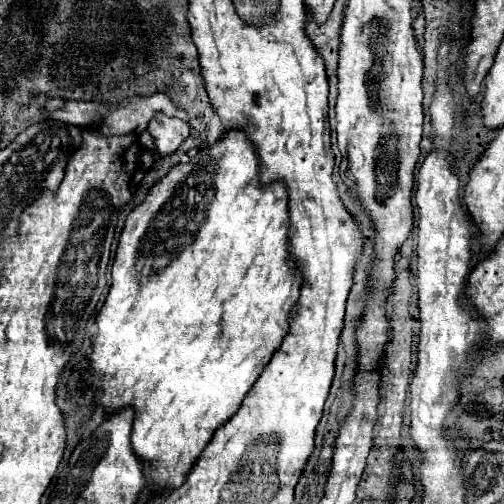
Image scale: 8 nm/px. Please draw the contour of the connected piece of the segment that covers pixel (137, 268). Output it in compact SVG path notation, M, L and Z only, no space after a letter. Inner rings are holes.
M229 130L225 132L217 142L207 144L199 150L199 154L191 156L189 162L175 164L159 182L155 182L145 200L137 204L121 230L117 252L113 258L113 282L111 290L107 294L107 300L97 314L97 338L93 342L93 354L89 358L89 370L87 370L87 382L95 388L95 404L103 406L109 412L117 412L125 406L131 406L135 410L135 424L131 434L131 444L137 456L143 460L149 460L153 464L153 472L149 472L149 492L157 492L163 488L177 488L183 484L185 476L189 474L191 466L195 464L197 456L203 452L203 448L209 444L213 432L229 420L241 406L241 400L249 392L249 388L255 384L259 374L263 372L265 364L271 360L275 350L281 346L285 334L289 332L289 314L299 300L303 274L295 268L295 258L291 252L287 252L289 238L289 196L283 182L277 184L261 184L259 180L259 154L255 146L251 144L249 136L243 130ZM147 236L161 236L161 244L149 244L145 250Z

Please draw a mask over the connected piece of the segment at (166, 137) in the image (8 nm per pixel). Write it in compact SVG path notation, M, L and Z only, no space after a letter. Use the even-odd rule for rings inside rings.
M155 114L155 118L149 122L147 132L153 136L155 148L161 156L171 154L179 148L179 144L189 136L189 124L181 118L169 118L165 114Z

